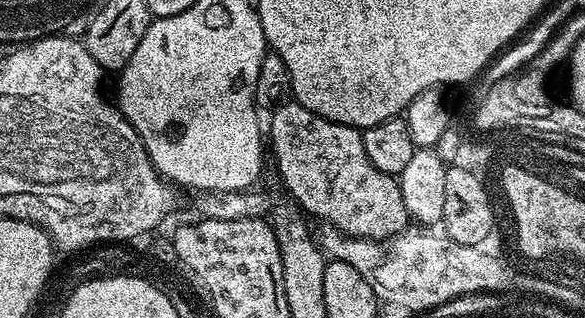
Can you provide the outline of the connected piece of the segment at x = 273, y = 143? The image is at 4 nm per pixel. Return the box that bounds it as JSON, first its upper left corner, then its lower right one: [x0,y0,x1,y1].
[268,102,411,240]

